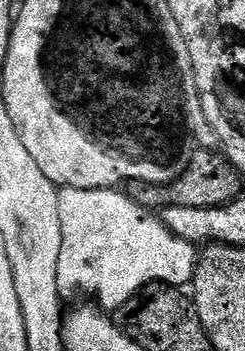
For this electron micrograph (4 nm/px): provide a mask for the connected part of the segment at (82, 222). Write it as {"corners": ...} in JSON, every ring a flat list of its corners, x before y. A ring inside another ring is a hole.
{"corners":[[63,187,60,202,62,252,58,266,59,291,82,290,86,295,98,298,99,308,117,309,149,283,168,283,182,289,193,280,200,258,199,248,176,237,157,214,141,207,121,190,89,191]]}

